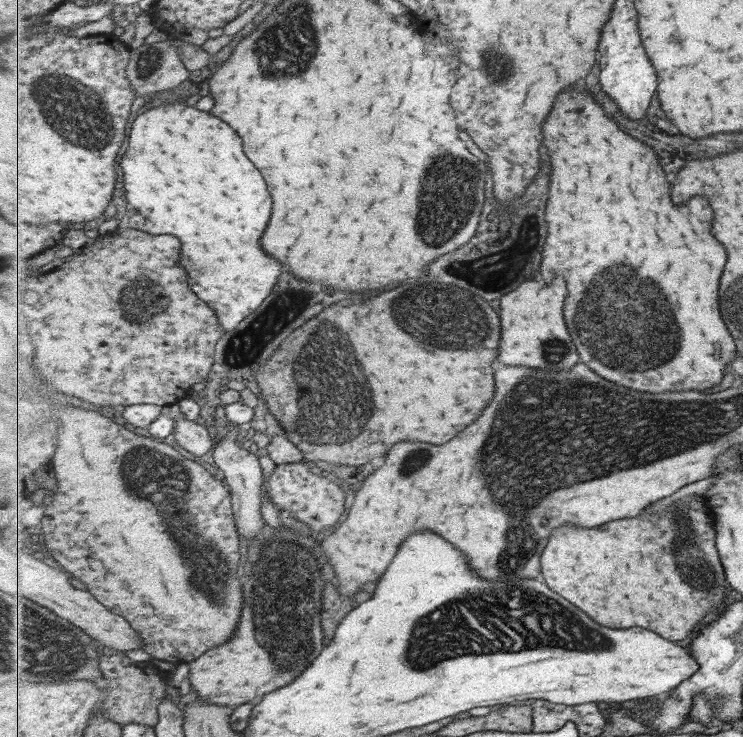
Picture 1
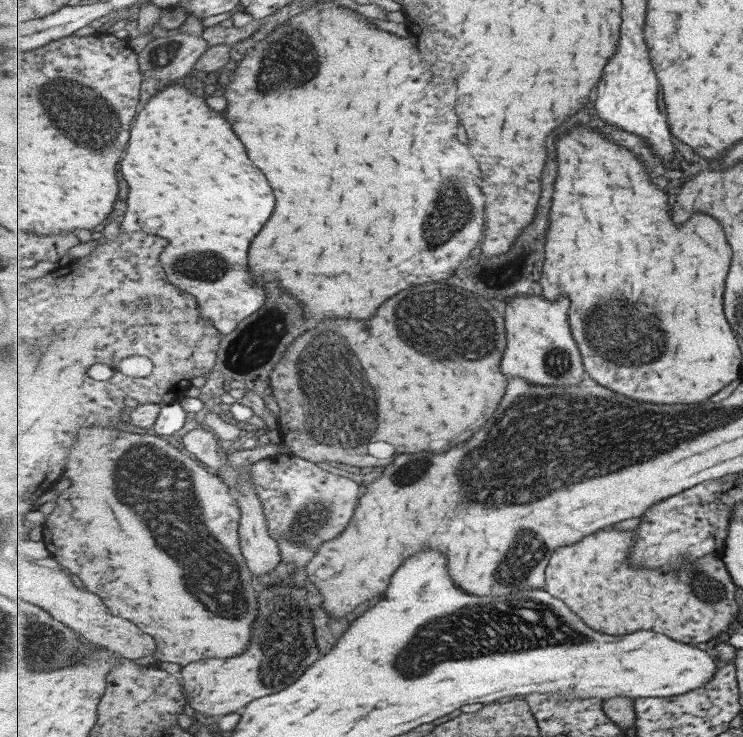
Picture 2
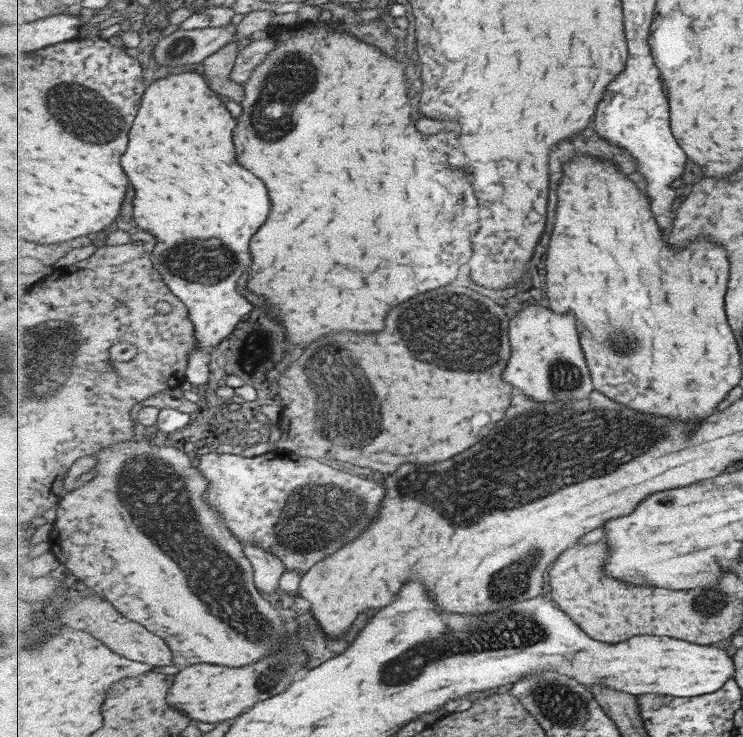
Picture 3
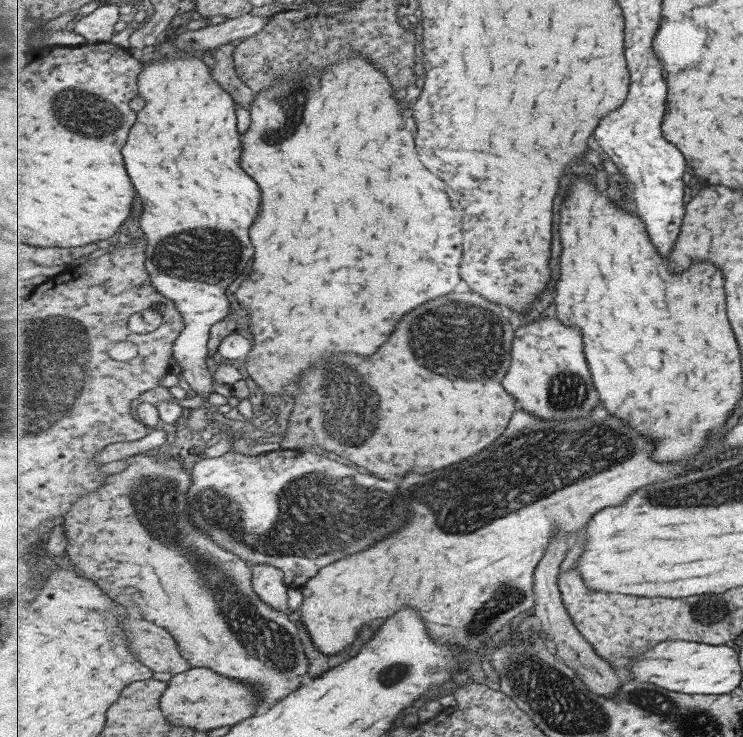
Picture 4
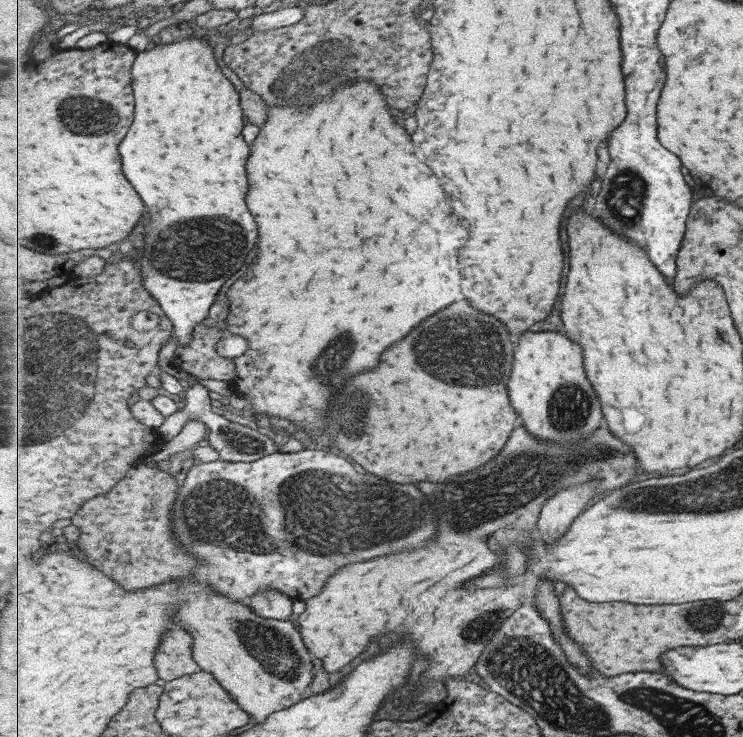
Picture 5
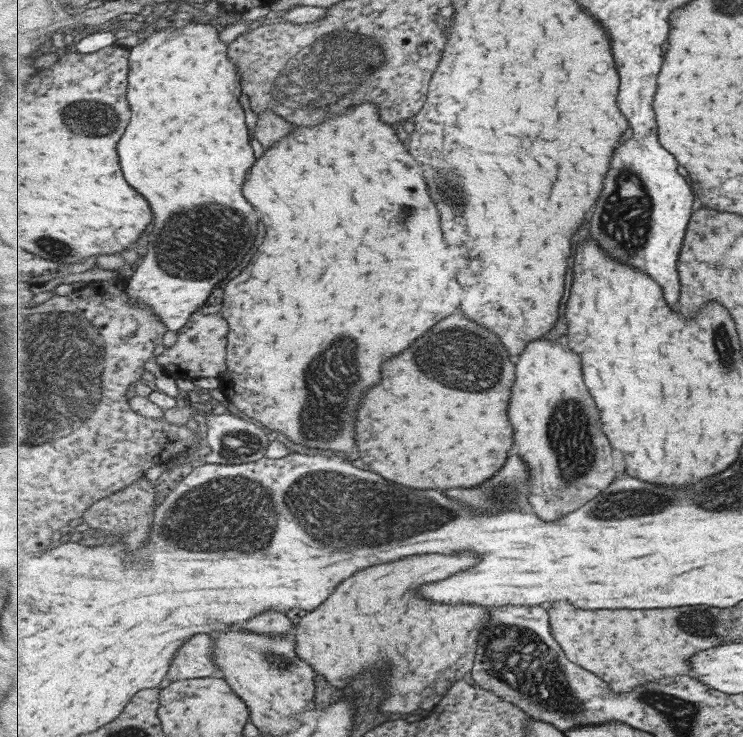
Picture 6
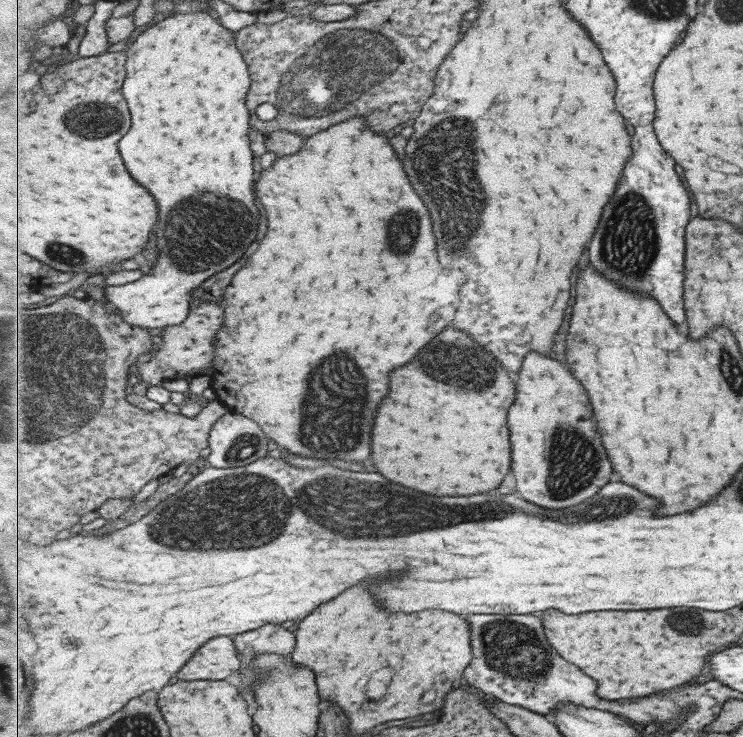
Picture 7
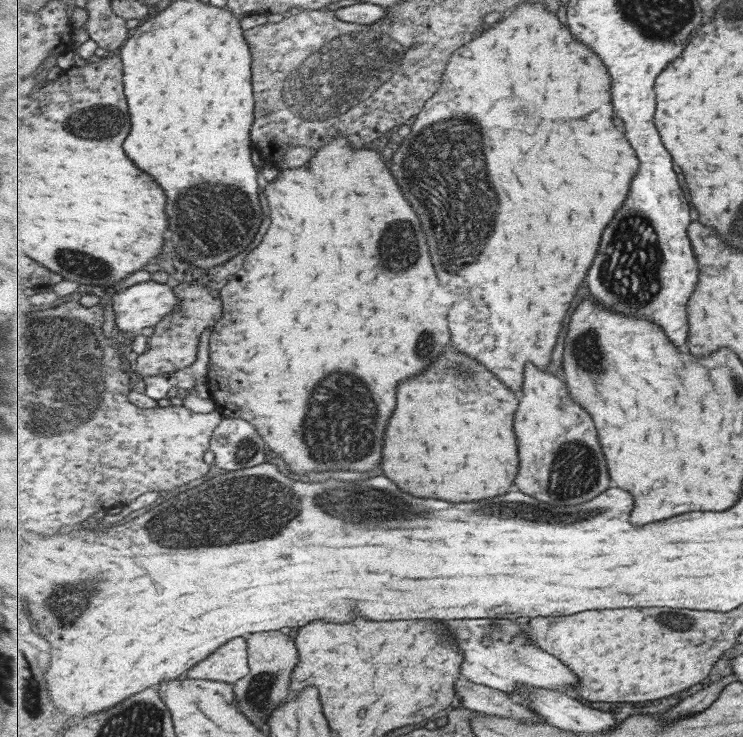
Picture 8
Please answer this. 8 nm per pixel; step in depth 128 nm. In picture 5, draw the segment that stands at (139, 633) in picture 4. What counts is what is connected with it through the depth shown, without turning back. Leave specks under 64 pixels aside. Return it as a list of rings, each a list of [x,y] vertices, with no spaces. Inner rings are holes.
[[[173,630],[171,636],[167,636],[159,650],[159,676],[162,680],[172,682],[202,672],[202,667],[195,661],[194,643],[194,637],[187,630]]]

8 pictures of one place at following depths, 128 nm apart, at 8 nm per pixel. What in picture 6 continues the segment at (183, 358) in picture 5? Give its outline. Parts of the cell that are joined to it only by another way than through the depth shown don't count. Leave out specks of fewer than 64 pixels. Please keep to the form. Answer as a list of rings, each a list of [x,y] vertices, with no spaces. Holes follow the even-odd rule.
[[[197,311],[190,316],[190,322],[176,331],[176,343],[155,359],[169,376],[191,380],[196,378],[216,378],[227,373],[228,334],[231,330],[227,319],[220,313],[201,314]]]

